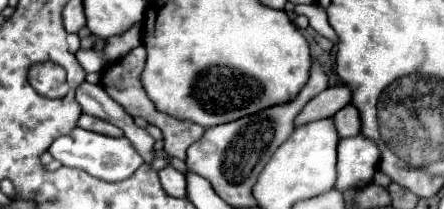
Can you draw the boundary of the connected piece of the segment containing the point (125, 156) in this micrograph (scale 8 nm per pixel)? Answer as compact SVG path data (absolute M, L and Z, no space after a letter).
M75 127L69 135L57 137L51 147L49 153L53 155L53 159L61 161L65 167L77 167L87 171L89 175L103 179L103 181L123 181L127 177L131 177L135 173L135 169L143 163L141 155L131 147L127 137L121 139L113 139L113 137L105 137L105 135L97 135L93 131L85 131Z

